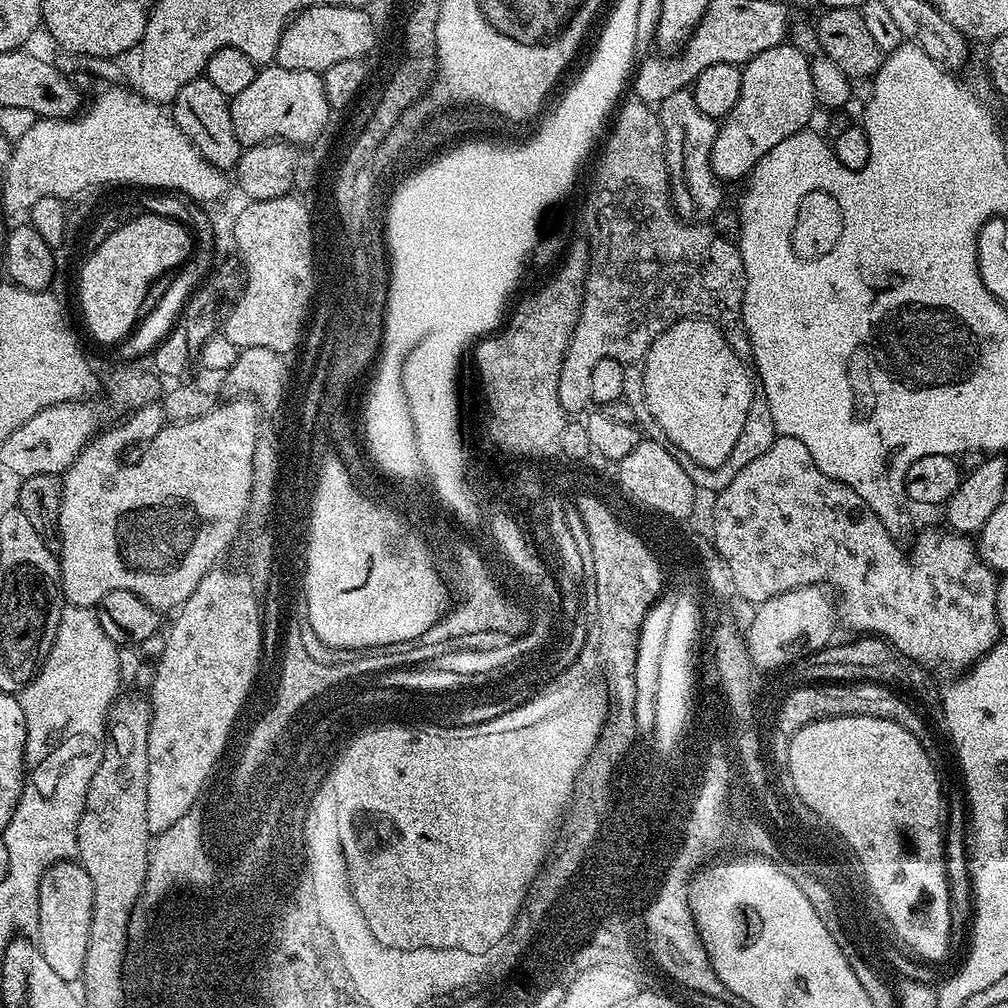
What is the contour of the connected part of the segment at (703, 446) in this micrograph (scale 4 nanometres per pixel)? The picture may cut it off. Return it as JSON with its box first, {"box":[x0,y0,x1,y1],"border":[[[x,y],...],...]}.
{"box":[643,317,754,471],"border":[[[692,317],[690,319],[679,320],[674,326],[667,328],[651,343],[648,347],[647,354],[644,357],[644,372],[643,372],[643,393],[646,395],[647,410],[650,411],[653,423],[662,428],[664,437],[677,451],[680,451],[686,458],[687,456],[698,466],[705,471],[717,471],[722,468],[726,462],[732,457],[732,452],[740,443],[740,439],[745,435],[752,408],[752,397],[754,395],[754,380],[751,371],[746,368],[747,363],[743,357],[737,355],[728,340],[723,334],[723,329],[711,319],[707,317]]]}

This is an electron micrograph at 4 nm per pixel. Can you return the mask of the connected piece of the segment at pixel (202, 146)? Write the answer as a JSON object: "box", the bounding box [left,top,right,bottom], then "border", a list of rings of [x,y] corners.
{"box":[170,78,242,170],"border":[[[206,78],[191,80],[178,90],[176,99],[171,101],[170,115],[199,150],[200,156],[221,170],[235,169],[240,160],[242,145],[234,134],[234,122],[230,122],[230,100],[216,89]]]}

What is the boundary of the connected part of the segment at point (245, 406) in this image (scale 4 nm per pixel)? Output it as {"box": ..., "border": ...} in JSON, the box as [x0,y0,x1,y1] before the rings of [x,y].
{"box":[58,398,262,610],"border":[[[232,398],[226,403],[229,404],[217,403],[216,407],[202,418],[194,418],[190,422],[182,422],[181,424],[166,423],[164,406],[160,402],[149,402],[131,409],[130,414],[136,417],[136,424],[134,426],[135,432],[128,438],[129,442],[140,444],[143,440],[153,439],[149,442],[148,449],[141,454],[140,461],[137,464],[120,464],[120,451],[124,448],[124,440],[120,437],[120,432],[116,428],[110,429],[109,432],[101,431],[93,436],[88,441],[87,446],[80,451],[76,461],[70,465],[67,472],[63,473],[62,476],[64,485],[62,486],[62,510],[60,511],[60,526],[58,529],[60,582],[64,589],[65,601],[69,605],[77,608],[95,609],[100,600],[106,598],[106,594],[110,594],[110,590],[130,590],[130,594],[142,598],[152,608],[157,610],[172,608],[171,610],[176,610],[186,602],[186,598],[190,598],[190,594],[194,594],[198,582],[202,582],[204,575],[211,568],[217,567],[219,560],[216,559],[231,546],[232,539],[235,538],[236,540],[240,536],[240,526],[243,522],[251,490],[251,467],[253,465],[255,444],[262,433],[262,425],[260,426],[262,408],[256,400],[252,398]]]}

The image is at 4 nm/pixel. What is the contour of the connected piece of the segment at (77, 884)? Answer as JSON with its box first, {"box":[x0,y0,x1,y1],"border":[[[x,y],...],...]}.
{"box":[35,862,94,982],"border":[[[79,862],[51,864],[44,872],[38,890],[38,922],[35,931],[40,932],[38,945],[47,965],[59,978],[76,982],[84,975],[84,963],[90,938],[94,886],[90,874]]]}

